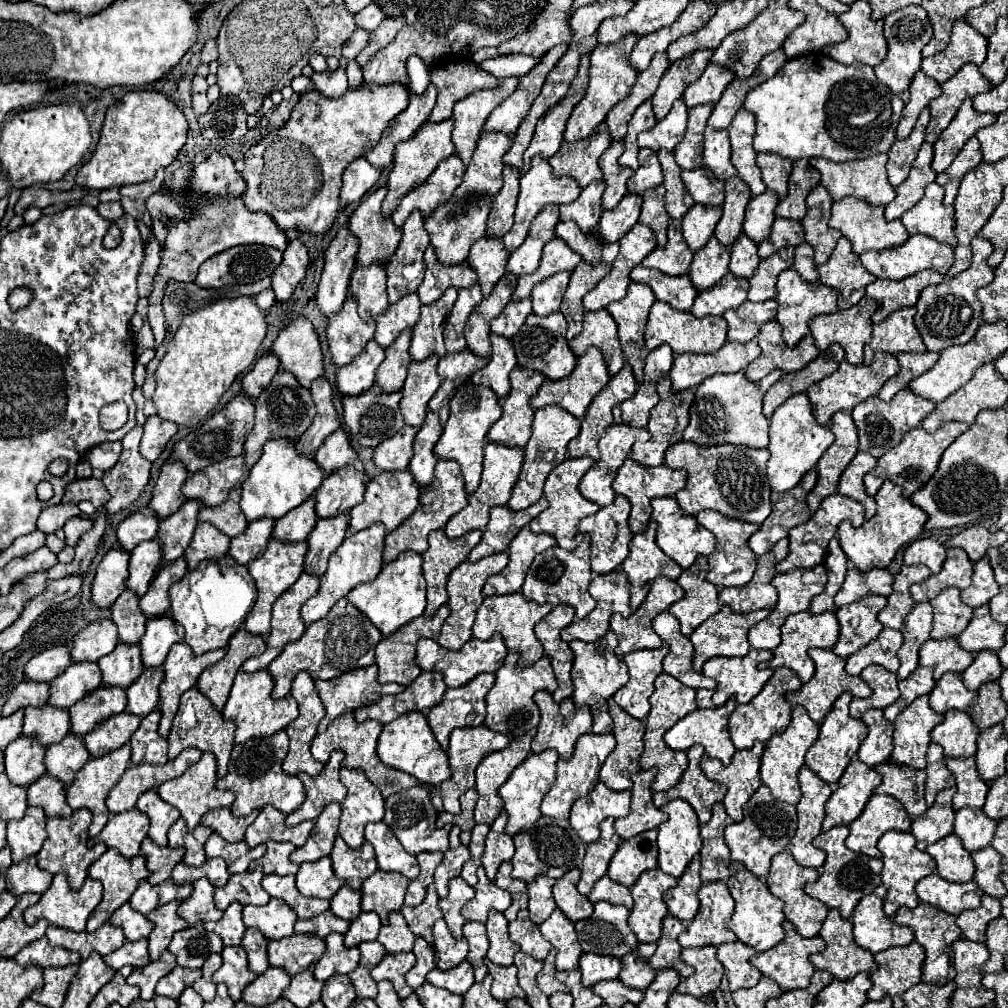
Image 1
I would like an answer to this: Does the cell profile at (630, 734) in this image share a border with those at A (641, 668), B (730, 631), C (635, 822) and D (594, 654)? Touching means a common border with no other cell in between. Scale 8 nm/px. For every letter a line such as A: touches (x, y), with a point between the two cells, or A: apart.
A: touches (626, 711)
B: apart
C: touches (631, 778)
D: touches (609, 713)

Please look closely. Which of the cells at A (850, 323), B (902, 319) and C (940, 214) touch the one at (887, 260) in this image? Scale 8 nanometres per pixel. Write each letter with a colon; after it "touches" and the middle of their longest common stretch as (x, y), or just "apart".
A: apart
B: apart
C: touches (934, 238)

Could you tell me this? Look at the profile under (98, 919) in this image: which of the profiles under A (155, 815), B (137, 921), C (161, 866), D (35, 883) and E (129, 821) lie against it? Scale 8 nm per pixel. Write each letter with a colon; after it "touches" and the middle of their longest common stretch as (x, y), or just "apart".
A: apart
B: touches (116, 909)
C: touches (145, 865)
D: apart
E: touches (121, 854)

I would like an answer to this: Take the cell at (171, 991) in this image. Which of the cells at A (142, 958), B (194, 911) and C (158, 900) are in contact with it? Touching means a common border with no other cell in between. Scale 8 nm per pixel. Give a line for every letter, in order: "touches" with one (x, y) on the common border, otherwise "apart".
A: apart
B: apart
C: apart

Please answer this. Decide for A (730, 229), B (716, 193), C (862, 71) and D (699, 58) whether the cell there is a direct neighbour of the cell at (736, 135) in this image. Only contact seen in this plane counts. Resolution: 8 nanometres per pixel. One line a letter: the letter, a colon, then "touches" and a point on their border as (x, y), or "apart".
A: touches (746, 184)
B: apart
C: touches (754, 128)
D: apart

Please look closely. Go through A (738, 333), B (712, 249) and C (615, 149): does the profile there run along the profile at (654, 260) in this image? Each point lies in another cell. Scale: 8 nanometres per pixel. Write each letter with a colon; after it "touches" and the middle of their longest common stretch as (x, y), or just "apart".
A: apart
B: touches (690, 263)
C: apart

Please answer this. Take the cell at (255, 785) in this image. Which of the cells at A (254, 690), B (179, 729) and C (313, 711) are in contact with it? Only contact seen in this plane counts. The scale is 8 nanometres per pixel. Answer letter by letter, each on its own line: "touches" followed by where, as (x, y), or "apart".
A: touches (260, 737)
B: touches (228, 763)
C: touches (286, 755)

